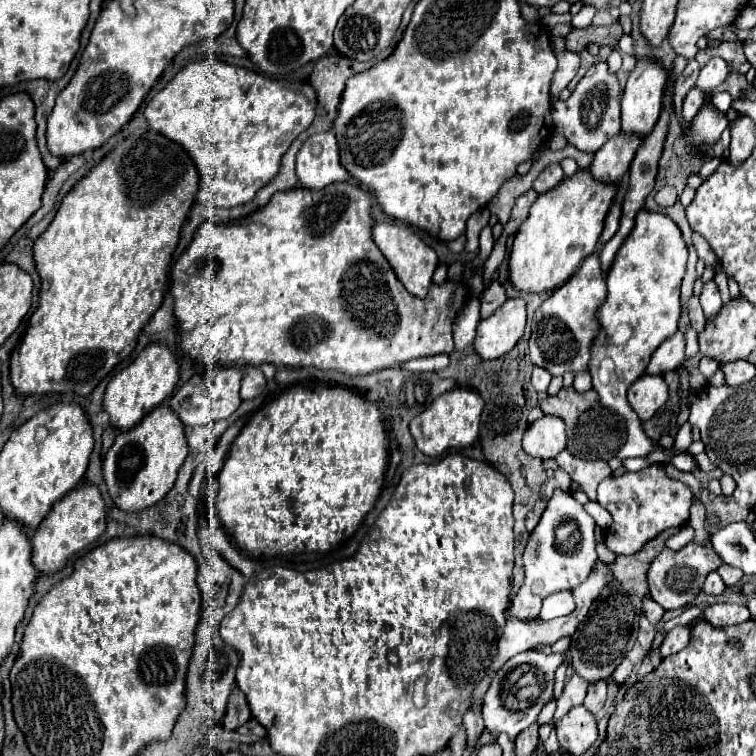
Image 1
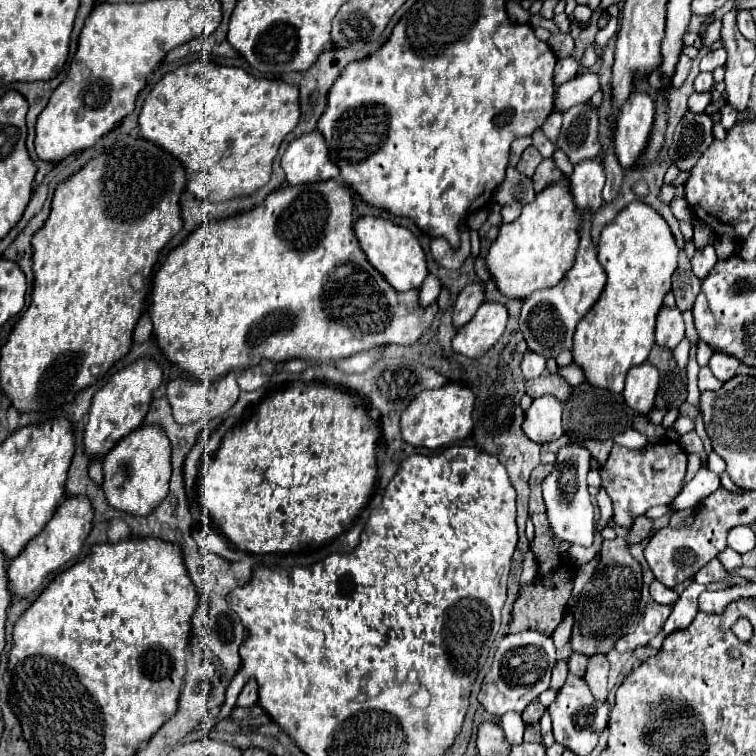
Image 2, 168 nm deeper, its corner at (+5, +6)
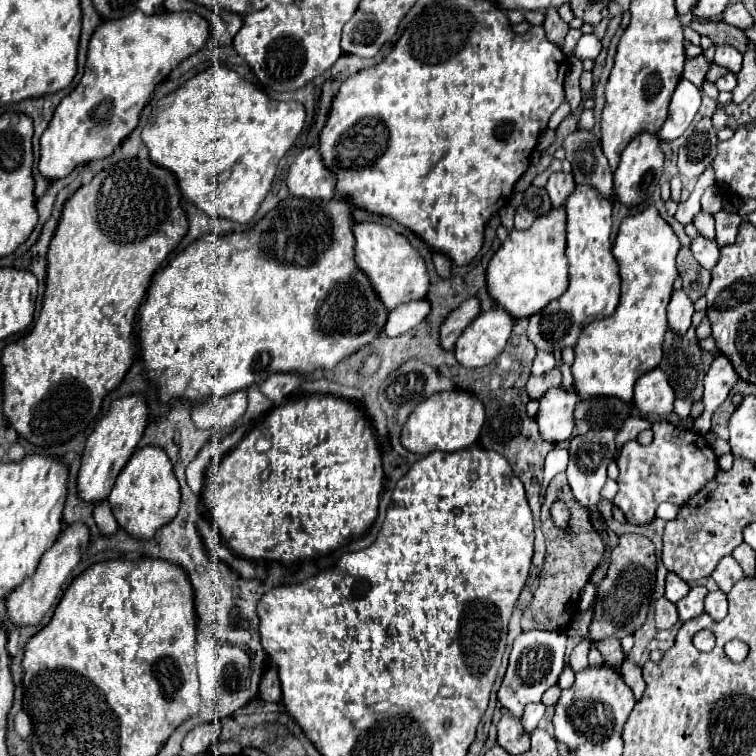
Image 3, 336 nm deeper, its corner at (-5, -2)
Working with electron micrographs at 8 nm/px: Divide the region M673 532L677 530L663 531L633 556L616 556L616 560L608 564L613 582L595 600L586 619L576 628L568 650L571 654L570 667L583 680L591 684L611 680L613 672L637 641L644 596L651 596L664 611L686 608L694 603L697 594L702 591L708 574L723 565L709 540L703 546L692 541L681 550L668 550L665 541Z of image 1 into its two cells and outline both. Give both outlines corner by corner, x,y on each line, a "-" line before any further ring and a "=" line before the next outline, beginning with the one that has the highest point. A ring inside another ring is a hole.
677,530
663,531
633,556
616,556
616,560
608,564
613,582
606,587
602,596
595,600
594,607
587,613
586,619
576,628
568,650
571,654
570,667
583,680
591,684
611,680
615,669
632,650
637,641
642,600
649,592
648,570
653,560
664,550
665,541
673,535
673,532
=
692,541
681,550
664,550
653,560
647,573
649,592
656,604
664,611
679,610
694,603
697,594
702,591
705,579
710,572
717,571
723,565
720,556
713,551
711,541
705,545
696,544

